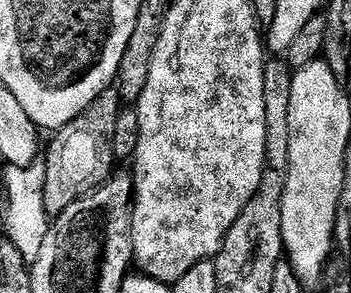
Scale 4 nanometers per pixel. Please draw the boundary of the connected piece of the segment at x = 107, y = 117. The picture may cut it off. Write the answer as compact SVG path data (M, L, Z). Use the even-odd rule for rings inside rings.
M105 90L77 118L69 121L69 125L65 125L50 136L51 144L47 147L47 160L42 164L45 169L43 208L48 216L60 215L62 211L69 209L69 205L73 205L73 201L95 190L112 174L117 163L111 148L113 125L117 125L120 110L121 100L118 90Z

